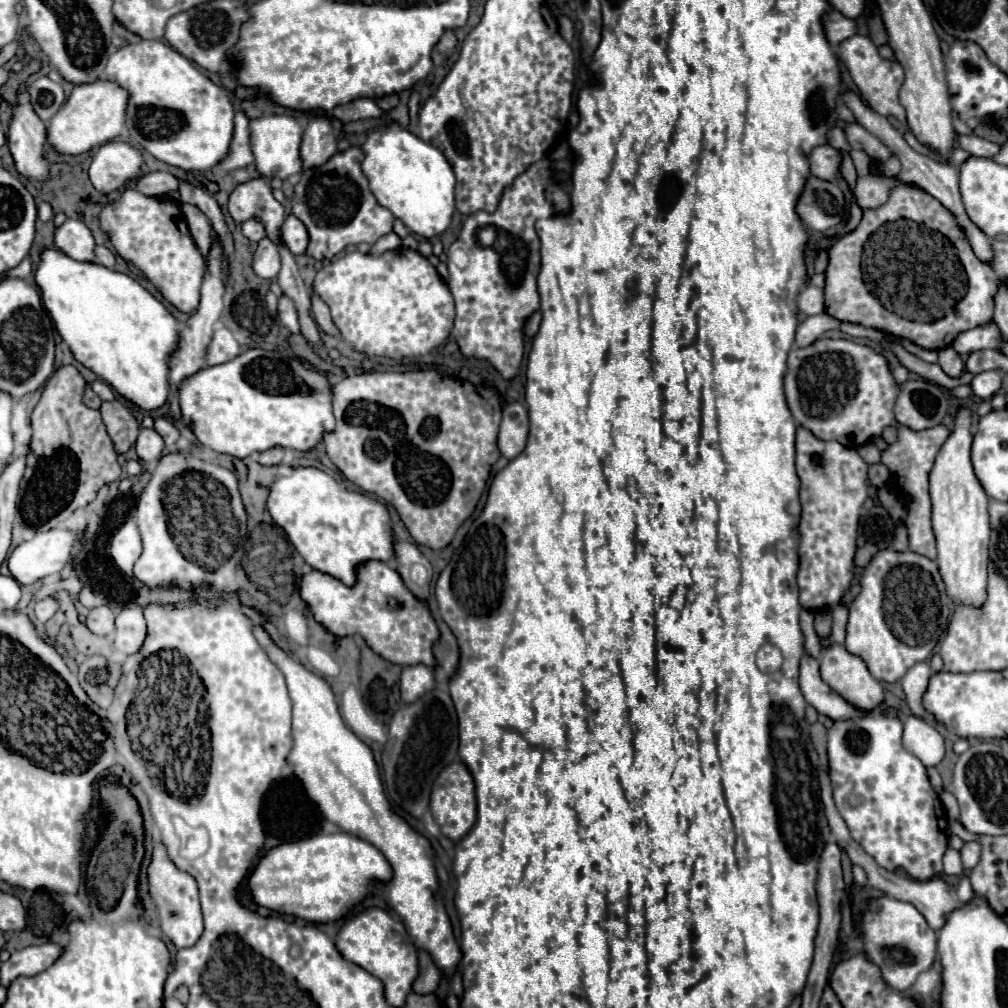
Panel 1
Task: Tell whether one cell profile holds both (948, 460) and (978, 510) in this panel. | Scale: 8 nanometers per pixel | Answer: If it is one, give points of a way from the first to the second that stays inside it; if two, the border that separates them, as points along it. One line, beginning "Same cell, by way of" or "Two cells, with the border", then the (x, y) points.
Same cell, by way of (981, 506)

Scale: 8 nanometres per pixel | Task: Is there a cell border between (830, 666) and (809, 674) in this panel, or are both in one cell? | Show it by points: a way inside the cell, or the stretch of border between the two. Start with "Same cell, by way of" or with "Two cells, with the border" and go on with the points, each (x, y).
Two cells, with the border (819, 659), (822, 680), (838, 696), (852, 704), (854, 708), (865, 713)

